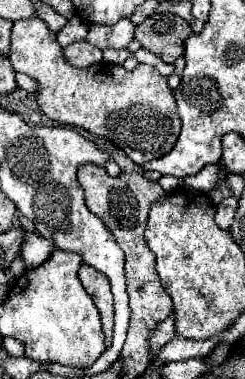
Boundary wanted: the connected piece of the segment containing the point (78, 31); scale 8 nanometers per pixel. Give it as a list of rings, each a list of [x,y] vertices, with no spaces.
[[[74,16],[72,20],[68,20],[68,24],[64,26],[64,30],[60,30],[58,32],[58,42],[60,42],[60,46],[70,46],[70,44],[74,44],[74,42],[78,42],[78,40],[84,40],[86,38],[86,34],[88,34],[88,22],[86,20],[82,20],[80,16]]]

